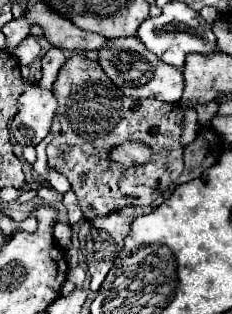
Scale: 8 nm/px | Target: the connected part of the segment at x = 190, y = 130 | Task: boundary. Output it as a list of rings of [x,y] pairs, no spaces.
[[[183,108],[185,110],[185,124],[183,124],[183,136],[181,136],[181,146],[187,146],[195,140],[197,136],[197,114],[191,108]]]

